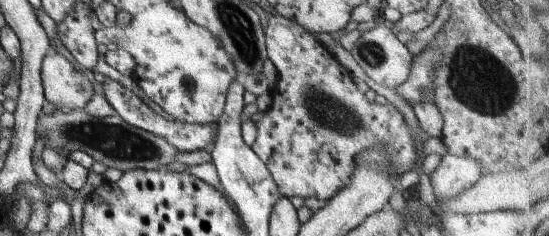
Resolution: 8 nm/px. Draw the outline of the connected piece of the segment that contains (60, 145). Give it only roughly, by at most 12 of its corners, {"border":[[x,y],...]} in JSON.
{"border":[[39,114],[44,148],[122,172],[162,169],[179,150],[115,114]]}

